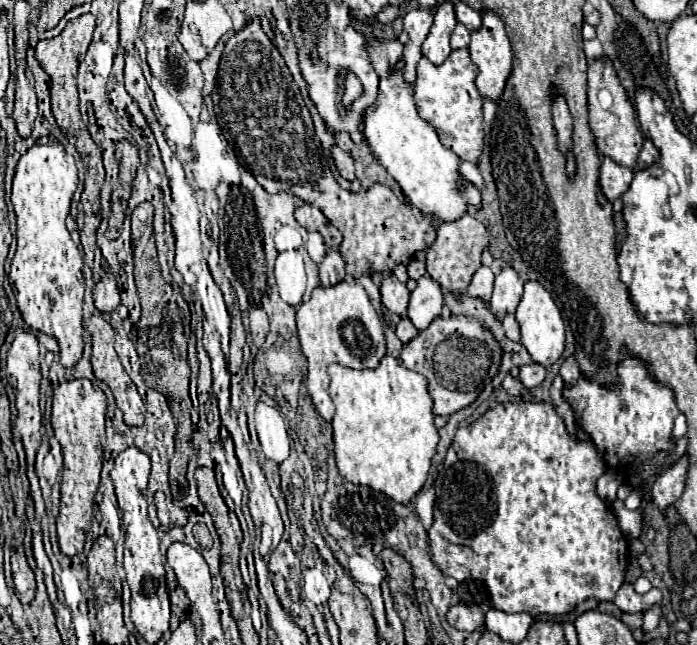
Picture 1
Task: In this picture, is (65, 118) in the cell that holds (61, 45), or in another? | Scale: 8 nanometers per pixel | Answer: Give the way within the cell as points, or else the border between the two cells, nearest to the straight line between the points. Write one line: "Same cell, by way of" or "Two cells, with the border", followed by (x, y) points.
Same cell, by way of (59, 53), (68, 81), (72, 107), (66, 115)

